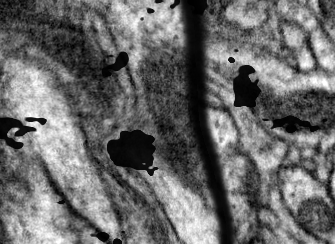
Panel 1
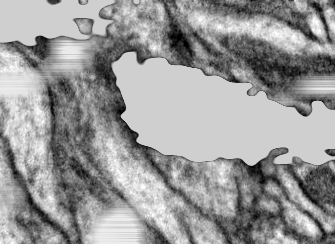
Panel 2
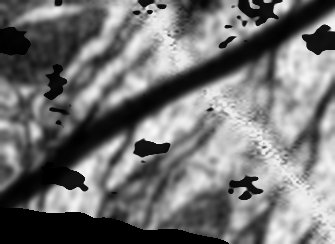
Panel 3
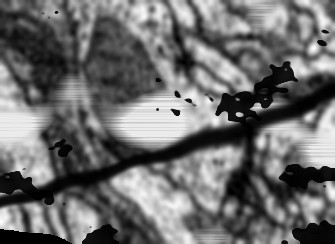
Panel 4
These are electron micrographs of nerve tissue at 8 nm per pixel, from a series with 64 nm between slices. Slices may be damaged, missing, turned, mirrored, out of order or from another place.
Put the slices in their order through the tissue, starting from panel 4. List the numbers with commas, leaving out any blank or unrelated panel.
4, 1, 2, 3

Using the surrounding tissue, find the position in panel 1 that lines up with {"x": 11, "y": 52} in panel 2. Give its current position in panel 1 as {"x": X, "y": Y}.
{"x": 42, "y": 71}

